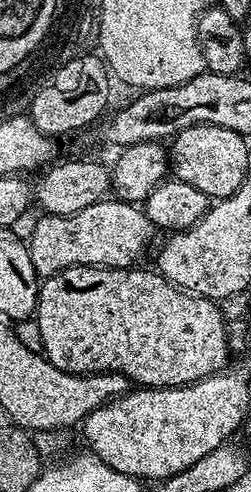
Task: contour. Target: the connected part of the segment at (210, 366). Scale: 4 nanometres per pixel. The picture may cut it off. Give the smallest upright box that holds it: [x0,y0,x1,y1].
[37,267,228,387]

